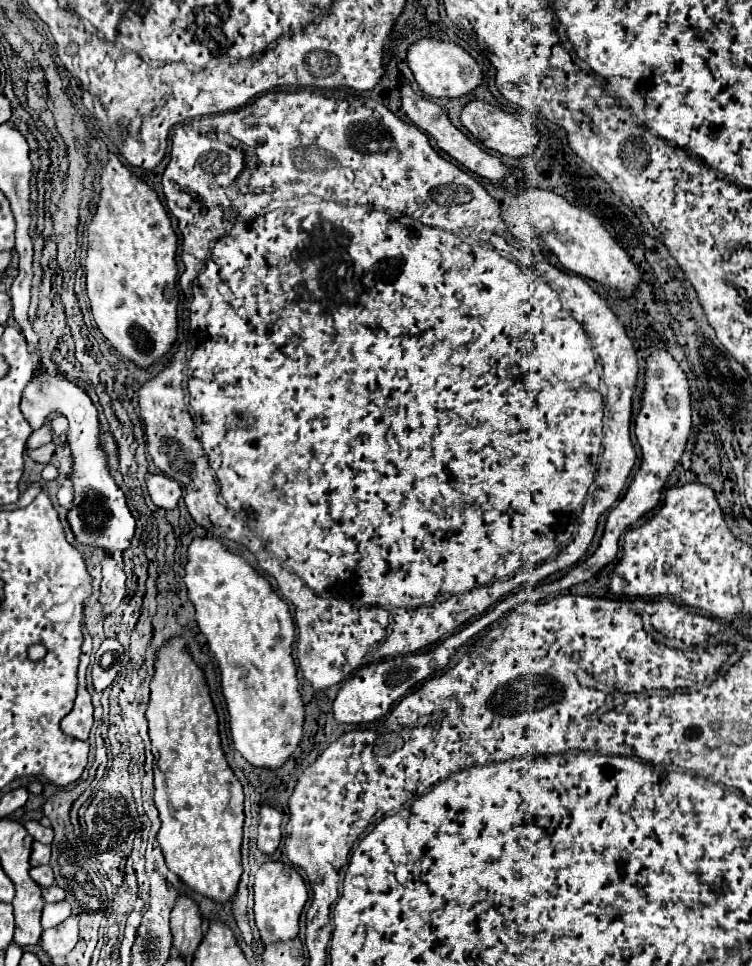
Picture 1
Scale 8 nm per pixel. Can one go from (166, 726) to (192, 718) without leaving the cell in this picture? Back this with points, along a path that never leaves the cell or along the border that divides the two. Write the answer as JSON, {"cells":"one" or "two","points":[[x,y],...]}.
{"cells":"one","points":[[182,718]]}

